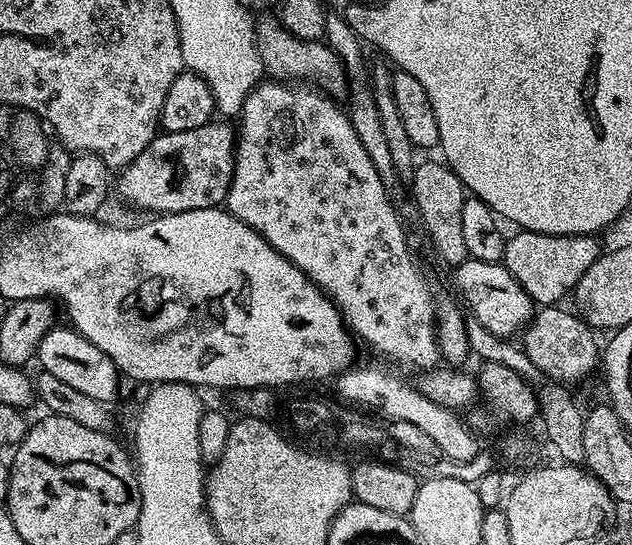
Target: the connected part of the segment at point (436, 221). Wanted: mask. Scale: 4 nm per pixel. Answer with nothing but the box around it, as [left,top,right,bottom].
[411,160,470,267]

